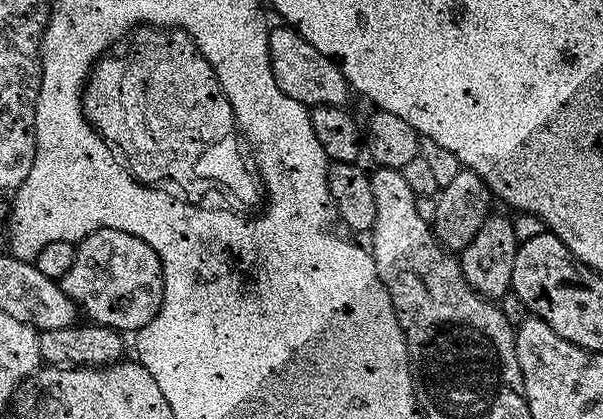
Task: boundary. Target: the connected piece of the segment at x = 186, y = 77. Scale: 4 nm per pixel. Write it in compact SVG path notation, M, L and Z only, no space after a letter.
M146 26L141 30L135 31L133 36L134 41L127 46L126 52L120 53L119 56L107 54L94 65L94 71L90 73L90 78L87 80L86 87L82 93L82 110L85 112L87 120L93 124L96 131L101 134L107 144L113 146L121 153L133 176L141 180L143 184L158 186L163 183L161 180L182 180L185 176L195 176L198 180L211 180L212 183L219 184L224 191L231 192L242 204L261 205L264 200L262 177L255 168L246 164L240 146L236 146L234 132L238 129L238 126L234 122L232 106L228 102L228 98L212 70L212 66L198 53L198 47L190 39L190 35L174 28Z

